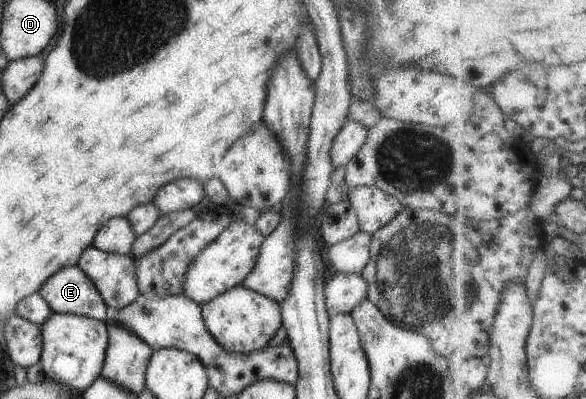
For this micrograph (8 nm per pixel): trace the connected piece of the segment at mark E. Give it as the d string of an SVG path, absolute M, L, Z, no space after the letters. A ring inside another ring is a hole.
M76 265L57 270L42 283L37 293L47 302L52 313L74 313L99 321L105 320L105 302L92 281Z

